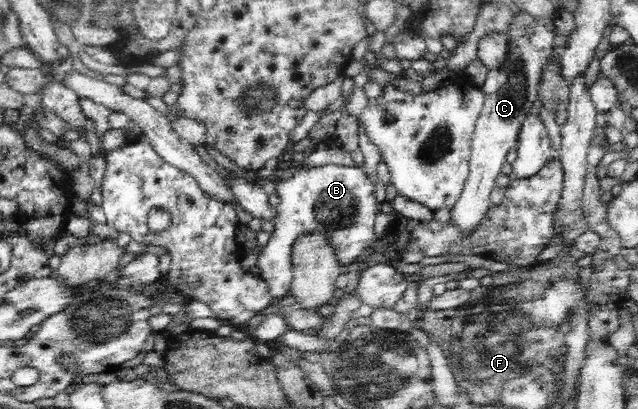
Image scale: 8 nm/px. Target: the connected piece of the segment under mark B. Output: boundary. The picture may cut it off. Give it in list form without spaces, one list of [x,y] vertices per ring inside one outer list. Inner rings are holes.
[[[327,164],[320,168],[296,170],[292,178],[276,182],[276,194],[280,196],[274,218],[276,230],[262,248],[257,263],[259,277],[267,283],[273,299],[282,300],[290,294],[294,278],[293,252],[298,240],[321,230],[334,249],[336,261],[345,270],[350,265],[356,265],[374,244],[374,219],[378,207],[374,197],[374,182],[368,179],[364,169]]]

